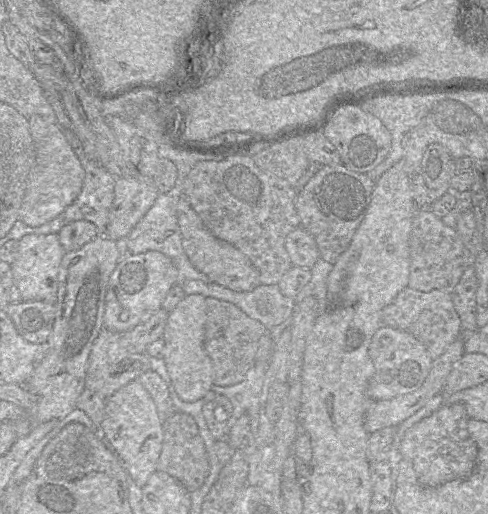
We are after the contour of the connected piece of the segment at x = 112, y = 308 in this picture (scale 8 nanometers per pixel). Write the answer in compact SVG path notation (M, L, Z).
M158 251L124 255L113 270L105 295L104 328L124 333L146 322L162 303L168 291L179 282L179 275L172 260Z

